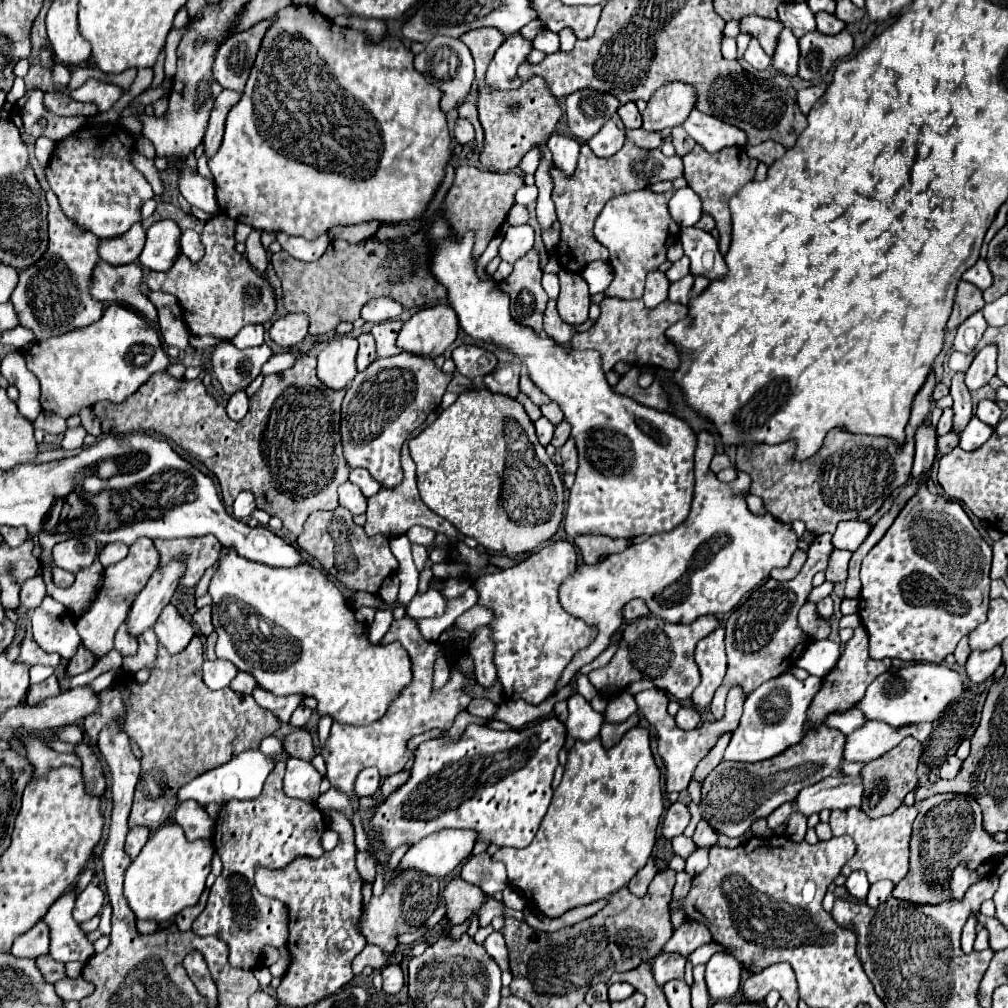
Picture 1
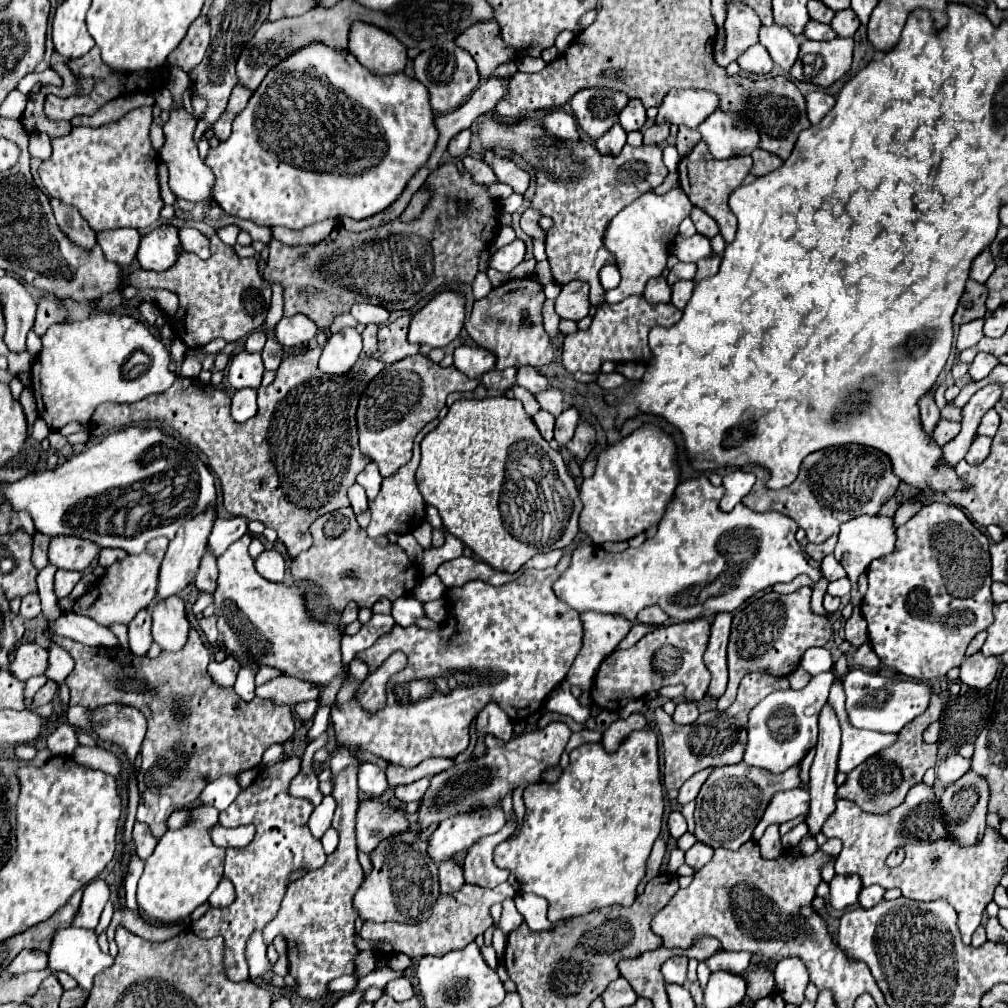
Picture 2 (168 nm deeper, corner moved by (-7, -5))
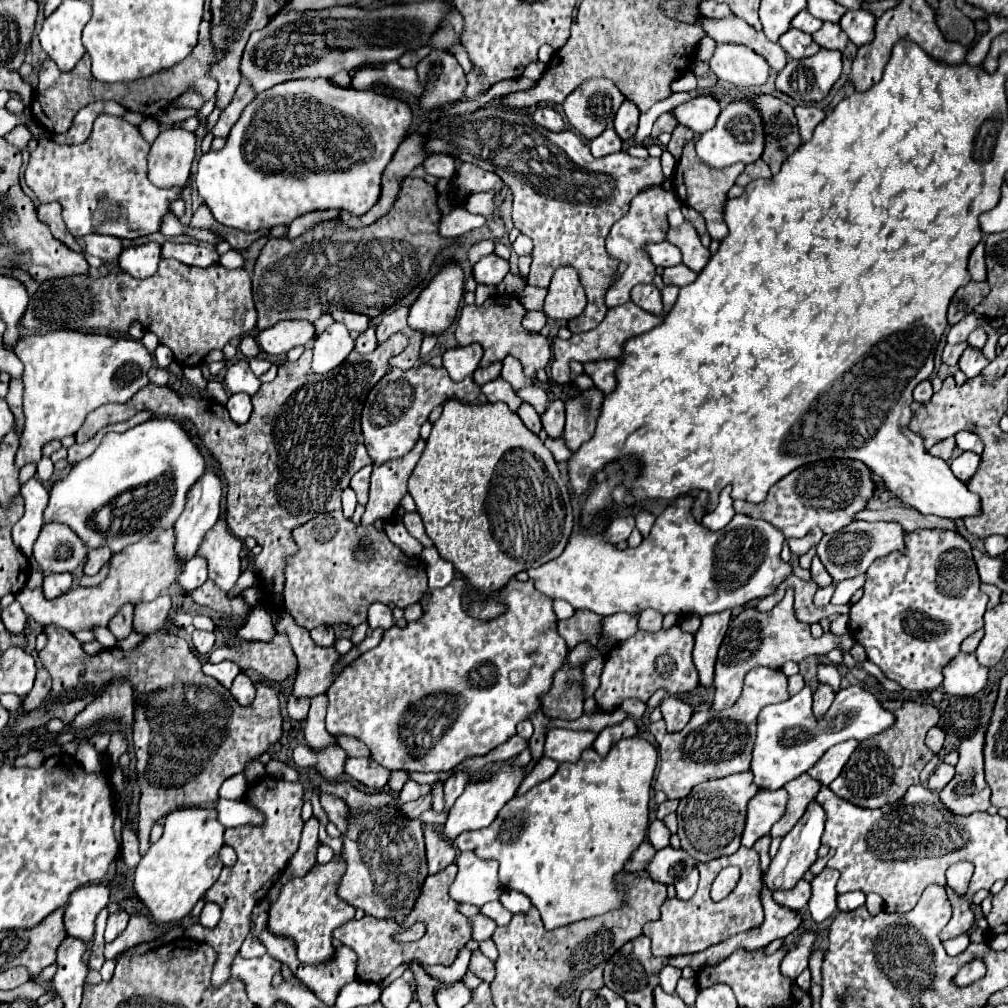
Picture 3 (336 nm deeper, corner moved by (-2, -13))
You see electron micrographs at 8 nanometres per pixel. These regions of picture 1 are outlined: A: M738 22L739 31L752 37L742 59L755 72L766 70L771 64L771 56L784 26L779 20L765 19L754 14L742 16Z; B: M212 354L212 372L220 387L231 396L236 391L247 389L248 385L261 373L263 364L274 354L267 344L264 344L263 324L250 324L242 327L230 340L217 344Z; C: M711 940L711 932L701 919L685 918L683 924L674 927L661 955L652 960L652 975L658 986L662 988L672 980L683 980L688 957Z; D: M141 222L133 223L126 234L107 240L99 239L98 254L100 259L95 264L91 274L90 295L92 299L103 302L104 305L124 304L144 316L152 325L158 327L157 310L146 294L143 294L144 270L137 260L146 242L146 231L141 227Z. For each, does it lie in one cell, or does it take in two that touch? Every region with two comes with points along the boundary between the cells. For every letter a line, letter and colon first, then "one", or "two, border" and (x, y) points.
A: two, border (752, 38), (755, 38), (770, 56)
B: two, border (229, 341), (239, 348), (263, 344)
C: two, border (662, 952), (674, 951), (687, 958)
D: two, border (100, 258), (115, 265), (136, 262)

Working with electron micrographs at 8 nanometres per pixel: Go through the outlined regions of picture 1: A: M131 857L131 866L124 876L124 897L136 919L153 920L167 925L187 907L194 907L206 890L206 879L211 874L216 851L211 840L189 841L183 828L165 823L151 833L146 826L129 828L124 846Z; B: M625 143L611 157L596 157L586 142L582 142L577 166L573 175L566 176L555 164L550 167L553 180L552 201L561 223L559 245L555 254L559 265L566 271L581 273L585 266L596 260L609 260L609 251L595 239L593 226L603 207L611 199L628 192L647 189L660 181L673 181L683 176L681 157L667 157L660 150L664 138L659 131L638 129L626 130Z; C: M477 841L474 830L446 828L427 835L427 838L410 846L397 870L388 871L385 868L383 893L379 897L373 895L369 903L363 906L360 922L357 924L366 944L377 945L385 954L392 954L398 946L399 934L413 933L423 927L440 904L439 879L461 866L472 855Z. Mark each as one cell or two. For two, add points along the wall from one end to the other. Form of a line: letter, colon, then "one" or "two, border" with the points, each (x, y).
A: two, border (151, 833), (142, 847), (133, 860)
B: two, border (626, 138), (630, 138), (637, 145), (647, 149), (659, 148)
C: two, border (397, 870), (420, 869), (424, 873), (435, 876), (438, 879)

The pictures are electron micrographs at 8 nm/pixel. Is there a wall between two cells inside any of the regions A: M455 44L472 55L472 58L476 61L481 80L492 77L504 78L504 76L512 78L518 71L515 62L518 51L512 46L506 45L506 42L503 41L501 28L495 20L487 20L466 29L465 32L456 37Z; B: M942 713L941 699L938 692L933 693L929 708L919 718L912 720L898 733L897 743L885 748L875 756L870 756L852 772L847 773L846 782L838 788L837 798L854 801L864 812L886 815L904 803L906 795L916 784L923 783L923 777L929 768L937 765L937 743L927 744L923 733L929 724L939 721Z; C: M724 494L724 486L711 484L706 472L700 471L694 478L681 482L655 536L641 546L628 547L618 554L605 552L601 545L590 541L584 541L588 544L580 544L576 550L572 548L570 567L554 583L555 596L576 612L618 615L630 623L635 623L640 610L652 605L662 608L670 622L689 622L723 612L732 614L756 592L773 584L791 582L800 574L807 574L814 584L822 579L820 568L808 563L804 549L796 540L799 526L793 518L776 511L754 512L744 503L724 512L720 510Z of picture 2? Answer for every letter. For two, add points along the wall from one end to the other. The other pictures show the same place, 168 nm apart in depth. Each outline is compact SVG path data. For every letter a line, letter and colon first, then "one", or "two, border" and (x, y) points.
A: two, border (514, 60), (511, 58), (500, 63), (490, 74), (491, 77)
B: one
C: one

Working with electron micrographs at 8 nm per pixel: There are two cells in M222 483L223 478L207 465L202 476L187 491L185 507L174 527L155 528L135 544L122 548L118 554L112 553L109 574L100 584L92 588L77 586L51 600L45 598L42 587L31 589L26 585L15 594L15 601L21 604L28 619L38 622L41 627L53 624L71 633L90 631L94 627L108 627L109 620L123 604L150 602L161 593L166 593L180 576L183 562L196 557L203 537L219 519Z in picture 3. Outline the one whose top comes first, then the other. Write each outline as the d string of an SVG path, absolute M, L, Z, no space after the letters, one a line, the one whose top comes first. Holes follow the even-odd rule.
M207 465L202 476L198 477L195 484L187 491L185 507L174 525L176 554L182 562L196 557L197 549L201 546L203 537L217 523L221 512L222 483L223 478L215 474L210 466Z
M174 527L155 528L135 544L122 548L118 554L112 553L109 574L100 584L92 588L77 586L51 600L45 598L42 587L31 589L26 585L15 594L15 601L21 604L28 619L38 622L41 627L53 624L71 633L90 631L94 627L108 627L109 620L123 604L150 602L161 593L166 593L178 579L183 562L176 554L175 543Z

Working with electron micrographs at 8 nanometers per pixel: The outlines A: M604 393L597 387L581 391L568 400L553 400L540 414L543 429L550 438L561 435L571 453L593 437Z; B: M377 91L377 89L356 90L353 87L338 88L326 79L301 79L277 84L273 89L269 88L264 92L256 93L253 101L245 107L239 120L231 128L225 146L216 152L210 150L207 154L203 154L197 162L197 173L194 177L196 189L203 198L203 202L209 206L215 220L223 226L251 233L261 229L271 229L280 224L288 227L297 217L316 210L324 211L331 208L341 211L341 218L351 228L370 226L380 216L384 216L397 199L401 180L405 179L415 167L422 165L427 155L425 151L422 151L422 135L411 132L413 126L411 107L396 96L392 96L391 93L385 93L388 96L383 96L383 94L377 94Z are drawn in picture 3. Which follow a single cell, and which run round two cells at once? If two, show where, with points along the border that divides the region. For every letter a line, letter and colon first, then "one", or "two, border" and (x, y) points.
A: two, border (564, 401), (565, 421), (562, 435)
B: two, border (410, 132), (382, 170), (380, 194), (373, 205), (360, 215), (346, 209), (341, 211)

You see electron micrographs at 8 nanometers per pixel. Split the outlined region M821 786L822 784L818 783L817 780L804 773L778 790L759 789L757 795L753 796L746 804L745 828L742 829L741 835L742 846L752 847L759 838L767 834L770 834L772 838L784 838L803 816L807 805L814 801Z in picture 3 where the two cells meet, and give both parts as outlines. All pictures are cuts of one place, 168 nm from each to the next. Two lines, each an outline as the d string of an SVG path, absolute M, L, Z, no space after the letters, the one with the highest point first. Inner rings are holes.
M801 774L797 779L789 781L785 785L788 793L786 810L778 822L773 824L770 835L772 838L784 838L787 833L797 824L801 816L805 813L807 805L814 801L815 795L819 792L822 784L809 777L809 774Z
M784 787L773 791L759 789L757 795L746 804L742 846L752 847L759 838L770 834L773 824L783 816L787 802L788 793Z

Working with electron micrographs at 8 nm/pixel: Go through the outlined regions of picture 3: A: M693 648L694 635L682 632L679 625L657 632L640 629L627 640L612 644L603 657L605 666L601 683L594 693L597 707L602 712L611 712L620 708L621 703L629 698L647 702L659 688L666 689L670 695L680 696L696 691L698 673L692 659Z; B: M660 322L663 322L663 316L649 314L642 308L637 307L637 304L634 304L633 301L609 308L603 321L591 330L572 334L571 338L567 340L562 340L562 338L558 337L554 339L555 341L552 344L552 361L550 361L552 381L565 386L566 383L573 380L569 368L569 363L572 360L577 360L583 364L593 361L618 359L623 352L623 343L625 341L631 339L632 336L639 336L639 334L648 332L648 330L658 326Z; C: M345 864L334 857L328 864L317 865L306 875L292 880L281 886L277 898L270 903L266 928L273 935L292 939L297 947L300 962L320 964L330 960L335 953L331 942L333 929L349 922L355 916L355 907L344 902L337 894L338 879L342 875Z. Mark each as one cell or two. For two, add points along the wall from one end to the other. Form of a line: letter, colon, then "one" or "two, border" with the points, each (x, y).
A: one
B: one
C: one

